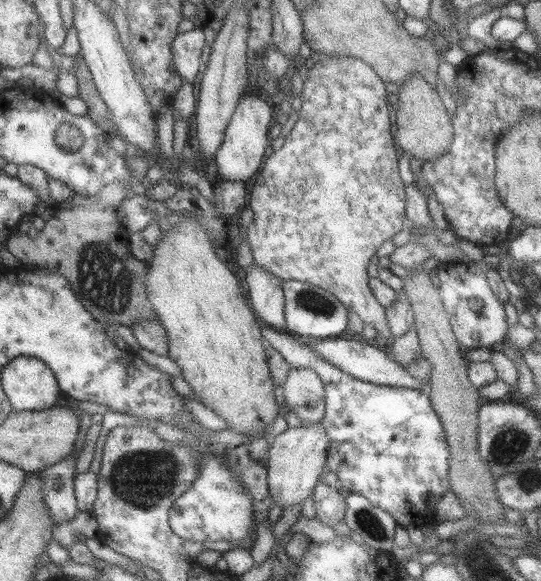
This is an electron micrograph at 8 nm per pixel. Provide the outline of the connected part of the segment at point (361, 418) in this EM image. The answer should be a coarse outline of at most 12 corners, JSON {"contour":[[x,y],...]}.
{"contour":[[260,322],[324,386],[325,469],[432,523],[449,449],[428,392],[366,383]]}

